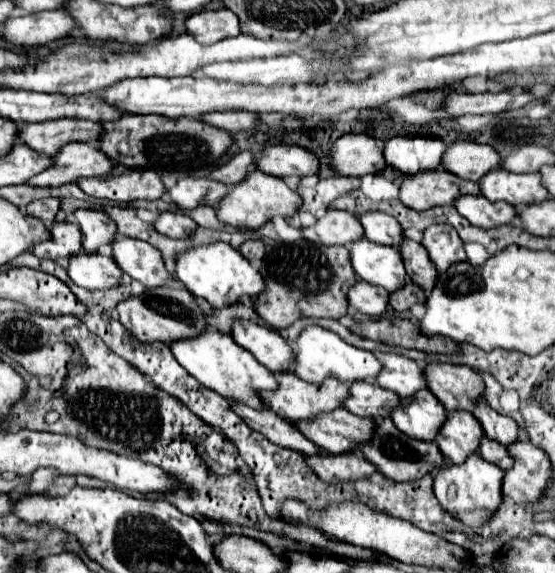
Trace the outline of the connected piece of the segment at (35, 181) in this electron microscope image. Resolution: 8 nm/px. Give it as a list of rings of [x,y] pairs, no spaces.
[[[93,141],[89,143],[69,143],[51,157],[53,165],[43,173],[31,177],[27,185],[33,187],[59,187],[73,183],[81,177],[101,177],[113,171],[113,161],[105,159],[105,153],[97,149]]]

